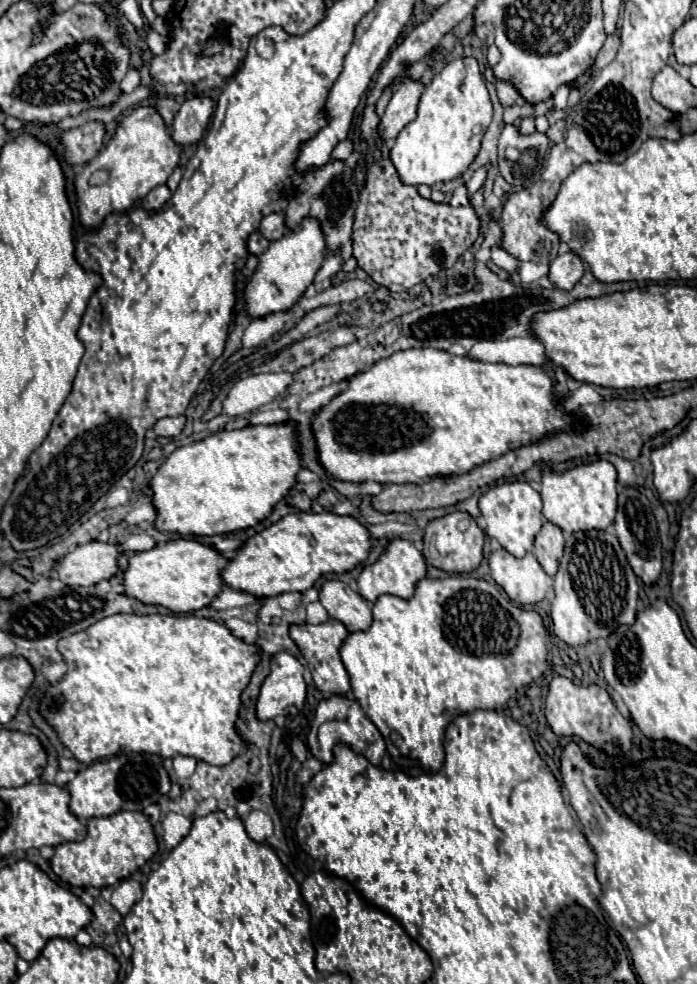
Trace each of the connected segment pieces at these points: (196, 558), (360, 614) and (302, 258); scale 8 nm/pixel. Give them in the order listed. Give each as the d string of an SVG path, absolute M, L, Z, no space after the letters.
M170 540L158 544L152 550L138 552L128 558L128 568L122 576L124 594L142 602L164 606L172 612L194 612L210 604L224 586L220 570L224 570L226 560L210 546L204 546L196 540Z
M326 580L322 584L320 604L334 620L340 620L350 632L368 630L368 626L372 624L372 610L368 602L340 580Z
M304 218L298 228L288 230L280 240L270 242L268 250L260 254L256 272L244 292L248 312L252 316L264 318L292 308L300 300L304 290L312 284L324 258L326 258L326 238L320 222L316 218Z

